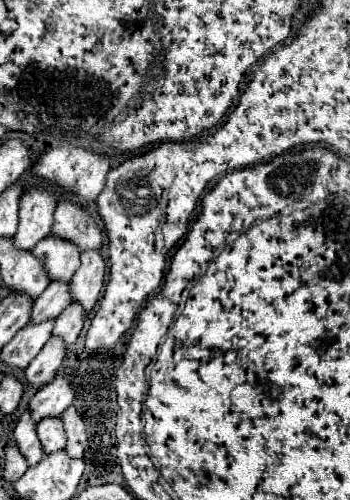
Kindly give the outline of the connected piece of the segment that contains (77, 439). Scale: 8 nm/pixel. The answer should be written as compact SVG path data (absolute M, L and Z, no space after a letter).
M70 406L70 408L62 414L62 420L64 420L66 436L68 436L66 452L72 454L72 456L82 458L82 456L84 456L84 448L86 448L86 444L88 444L88 438L86 438L86 426L84 426L84 420L82 420L80 412L78 412L74 406Z

